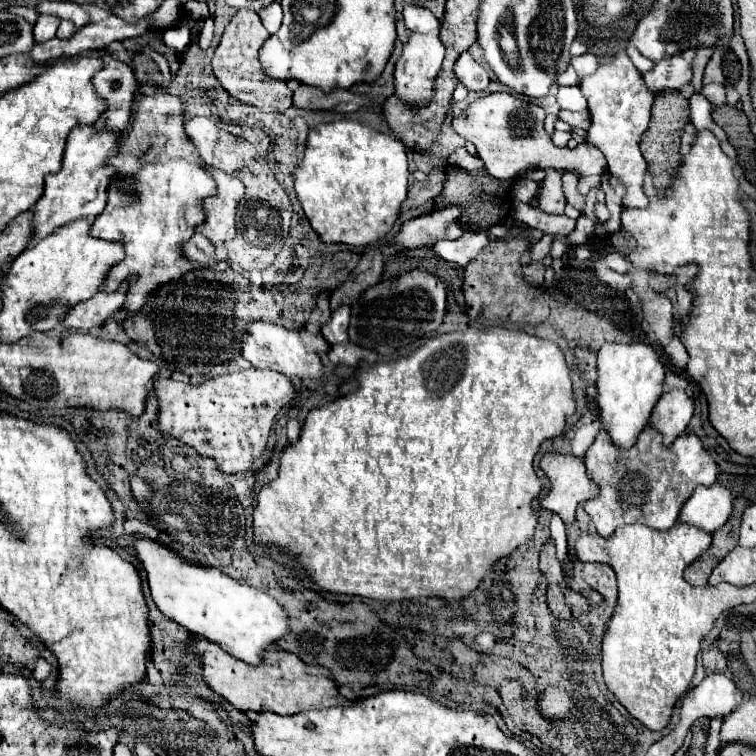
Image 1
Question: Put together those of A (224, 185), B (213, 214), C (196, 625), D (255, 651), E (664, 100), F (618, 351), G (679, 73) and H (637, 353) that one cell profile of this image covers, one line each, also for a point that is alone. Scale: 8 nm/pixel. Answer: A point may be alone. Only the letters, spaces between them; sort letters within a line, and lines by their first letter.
A B
C D
E
F H
G

